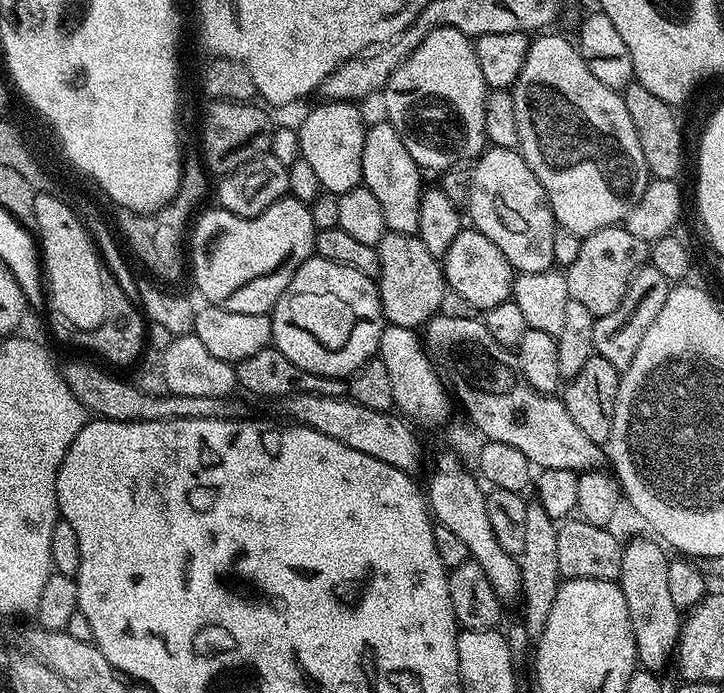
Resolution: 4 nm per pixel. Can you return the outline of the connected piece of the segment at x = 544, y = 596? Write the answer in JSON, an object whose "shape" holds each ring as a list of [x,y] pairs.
{"shape":[[[531,501],[524,510],[522,520],[521,546],[518,550],[517,564],[519,566],[522,601],[524,600],[524,628],[530,639],[539,639],[549,616],[550,606],[554,602],[554,594],[559,588],[559,568],[557,566],[557,525],[543,510],[539,501]]]}

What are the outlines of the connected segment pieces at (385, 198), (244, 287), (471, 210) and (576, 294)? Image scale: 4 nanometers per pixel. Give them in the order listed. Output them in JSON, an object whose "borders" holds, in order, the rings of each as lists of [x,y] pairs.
{"borders":[[[[387,122],[367,125],[362,150],[362,184],[369,188],[382,208],[384,226],[390,232],[418,233],[418,210],[422,195],[422,169],[414,162],[398,130]]],[[[289,194],[257,216],[235,216],[219,206],[203,212],[195,217],[190,232],[190,276],[196,279],[201,294],[208,299],[205,301],[238,314],[263,316],[271,313],[286,286],[290,286],[290,278],[294,278],[298,266],[315,253],[317,229],[311,207]]],[[[489,147],[471,165],[466,216],[472,219],[475,231],[490,238],[506,254],[517,273],[547,272],[553,267],[556,217],[552,215],[542,182],[538,182],[534,170],[530,170],[516,148]]],[[[613,226],[591,232],[583,237],[578,250],[578,258],[564,272],[570,299],[582,302],[592,316],[610,314],[622,302],[624,292],[633,276],[645,267],[650,256],[650,248],[641,236],[630,234],[626,226]]]]}

